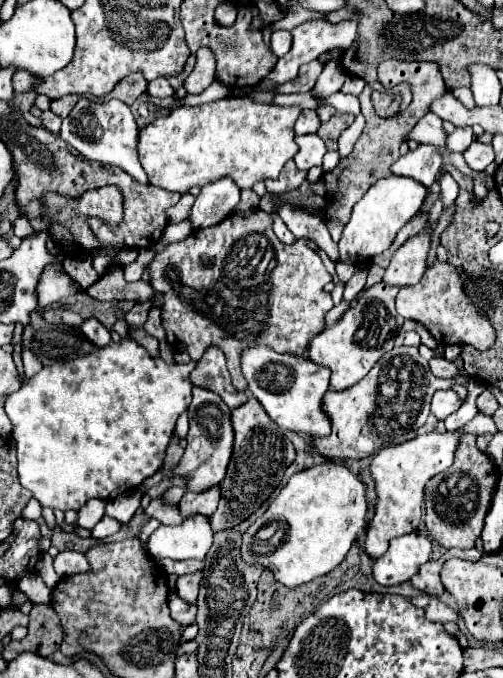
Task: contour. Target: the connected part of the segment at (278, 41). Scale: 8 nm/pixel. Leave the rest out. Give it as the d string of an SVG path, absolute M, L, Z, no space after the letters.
M273 31L271 35L271 49L277 57L283 57L293 45L293 37L289 31Z

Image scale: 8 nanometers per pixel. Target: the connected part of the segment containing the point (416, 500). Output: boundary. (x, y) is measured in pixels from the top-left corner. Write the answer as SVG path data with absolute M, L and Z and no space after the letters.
M459 429L451 433L431 431L411 441L383 447L375 455L371 463L371 475L377 485L377 507L375 507L375 517L367 525L367 537L365 537L367 557L371 557L373 561L379 559L387 551L389 541L393 537L401 537L401 535L417 531L419 521L421 521L421 507L425 503L423 499L425 485L433 475L443 473L451 467L457 439L459 439Z

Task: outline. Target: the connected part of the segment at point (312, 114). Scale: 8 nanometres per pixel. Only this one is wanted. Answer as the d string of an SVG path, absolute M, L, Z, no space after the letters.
M305 109L305 111L299 115L297 123L295 123L295 135L317 133L319 125L321 125L321 119L319 119L317 111L313 111L313 109Z

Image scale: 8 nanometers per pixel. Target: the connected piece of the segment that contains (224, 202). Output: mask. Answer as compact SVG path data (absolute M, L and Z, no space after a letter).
M223 177L201 189L189 219L195 229L205 229L209 225L221 223L235 209L237 203L239 187L229 177Z

